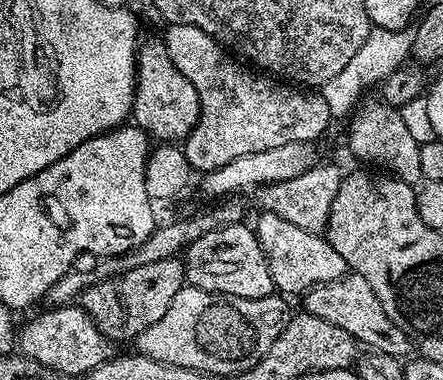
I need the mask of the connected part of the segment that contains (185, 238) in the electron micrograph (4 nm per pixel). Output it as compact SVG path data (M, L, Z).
M241 197L224 198L218 207L211 207L207 211L201 211L198 215L189 215L186 219L177 219L174 223L158 226L156 231L151 233L151 237L147 237L147 241L143 241L143 245L139 245L135 249L131 249L122 255L110 255L101 257L96 260L97 263L93 267L93 271L77 271L78 269L70 269L63 277L59 277L59 281L55 281L55 285L51 285L47 296L48 302L53 305L69 305L74 301L80 300L82 291L89 286L90 283L96 283L99 279L110 279L113 275L119 273L127 273L127 269L135 269L139 265L147 265L150 261L163 261L180 256L187 247L191 246L195 241L199 241L199 237L203 237L203 233L211 233L220 227L226 227L232 223L240 223L246 217L245 203Z

